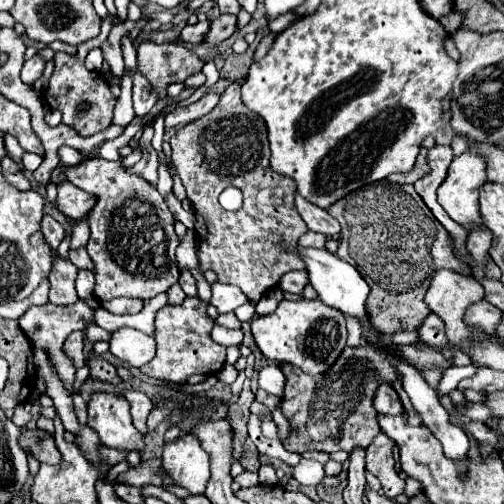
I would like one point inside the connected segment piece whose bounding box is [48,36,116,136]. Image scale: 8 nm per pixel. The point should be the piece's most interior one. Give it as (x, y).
(71, 83)

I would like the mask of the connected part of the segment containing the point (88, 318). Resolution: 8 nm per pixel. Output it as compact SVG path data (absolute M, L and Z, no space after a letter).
M78 300L76 304L72 306L56 306L52 302L48 304L40 304L40 306L30 306L28 312L24 312L24 316L18 320L22 332L28 336L28 340L32 342L34 348L42 348L56 372L56 376L60 378L60 382L64 384L64 390L74 396L74 376L76 376L76 366L74 366L74 360L64 352L64 340L68 338L70 332L74 330L84 331L84 326L88 322L92 322L92 314L94 310L84 304L82 300Z

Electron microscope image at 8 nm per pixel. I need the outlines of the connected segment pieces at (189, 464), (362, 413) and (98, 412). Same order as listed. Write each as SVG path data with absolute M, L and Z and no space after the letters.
M182 434L178 440L168 442L162 454L162 468L174 486L188 490L190 494L202 494L208 478L208 454L202 450L196 436Z
M372 342L346 346L324 376L310 376L300 368L292 368L292 364L278 364L286 376L280 410L290 422L290 434L282 442L284 448L298 454L310 450L332 454L336 450L350 452L356 446L366 448L380 432L372 406L376 388L402 378L386 352L390 350L384 350L384 344L380 348L380 344Z
M92 392L88 402L88 426L98 432L100 442L110 448L142 452L144 438L132 426L130 404L124 396Z

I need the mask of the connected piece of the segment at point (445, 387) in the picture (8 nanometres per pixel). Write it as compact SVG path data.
M473 364L464 367L454 366L446 370L443 378L439 382L437 389L438 397L448 395L452 389L455 389L460 380L473 376L476 373L476 367Z

